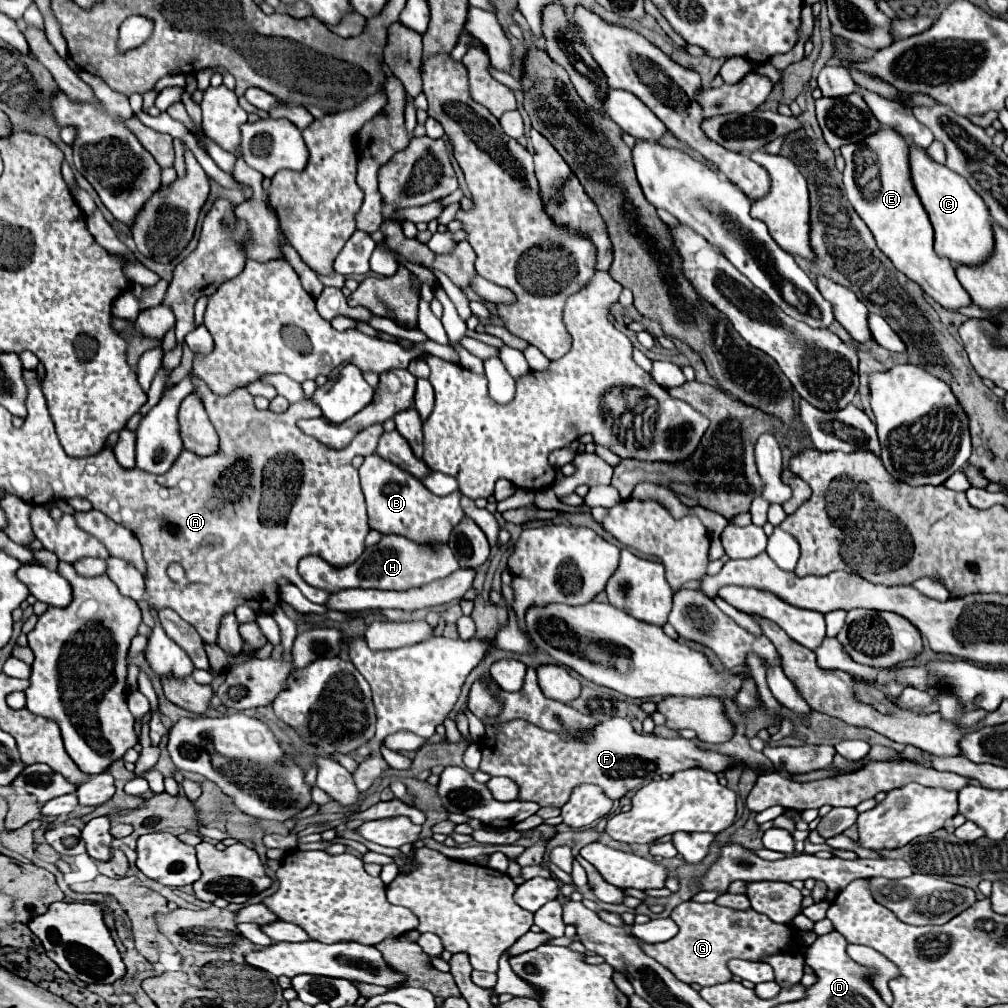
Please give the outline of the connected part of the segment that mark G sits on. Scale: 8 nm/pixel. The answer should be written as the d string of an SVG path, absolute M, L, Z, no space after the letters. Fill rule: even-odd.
M686 901L672 911L672 919L678 923L680 931L666 943L644 945L638 937L632 937L642 951L668 967L680 981L698 983L698 985L716 985L732 981L732 971L728 969L730 959L748 959L762 961L776 953L794 953L798 949L792 925L780 925L768 921L762 913L734 911L728 907L718 907L716 903L694 903Z

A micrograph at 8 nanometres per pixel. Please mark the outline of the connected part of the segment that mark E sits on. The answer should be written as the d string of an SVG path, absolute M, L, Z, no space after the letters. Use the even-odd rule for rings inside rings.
M880 125L880 129L866 137L864 141L840 147L842 157L846 159L844 191L850 205L870 227L880 251L886 253L894 267L906 273L908 279L916 281L944 309L958 311L962 307L972 305L972 299L960 285L954 265L944 257L938 257L932 249L934 243L932 223L912 185L908 161L910 145L912 145L910 137L896 133L896 129L888 125ZM856 173L864 173L862 179L858 179Z

